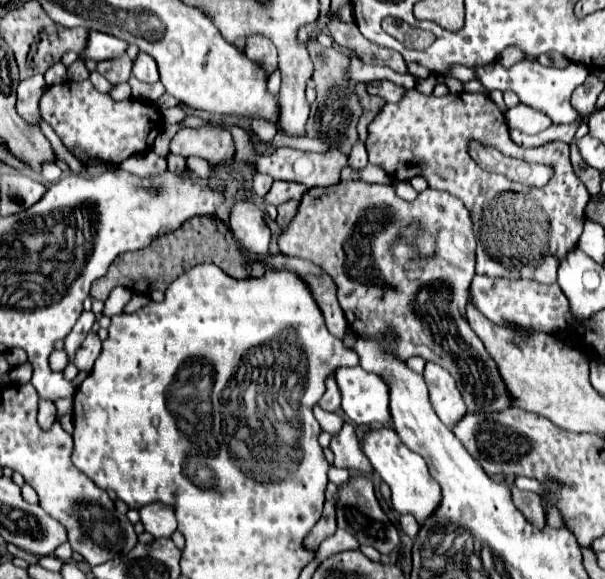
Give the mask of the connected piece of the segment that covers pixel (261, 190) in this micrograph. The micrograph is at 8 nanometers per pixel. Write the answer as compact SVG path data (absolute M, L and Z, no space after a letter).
M256 173L256 175L254 175L254 191L256 191L256 195L258 195L258 197L264 197L264 195L270 191L272 183L274 183L274 179L272 179L270 175Z

